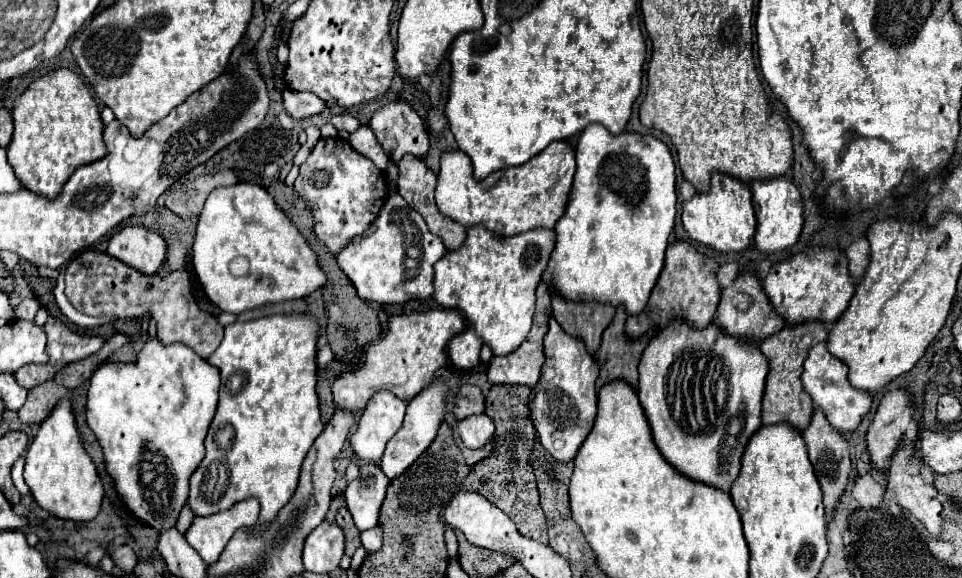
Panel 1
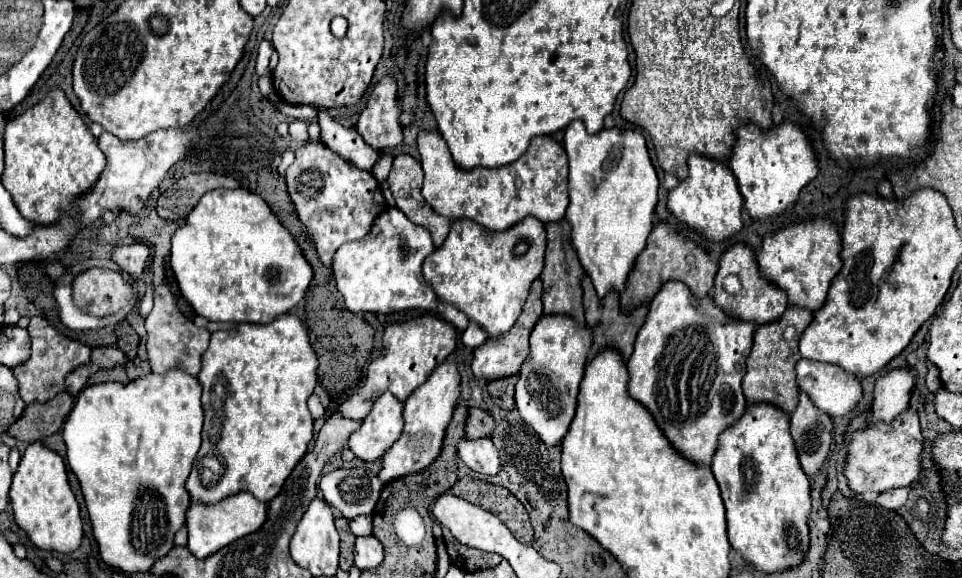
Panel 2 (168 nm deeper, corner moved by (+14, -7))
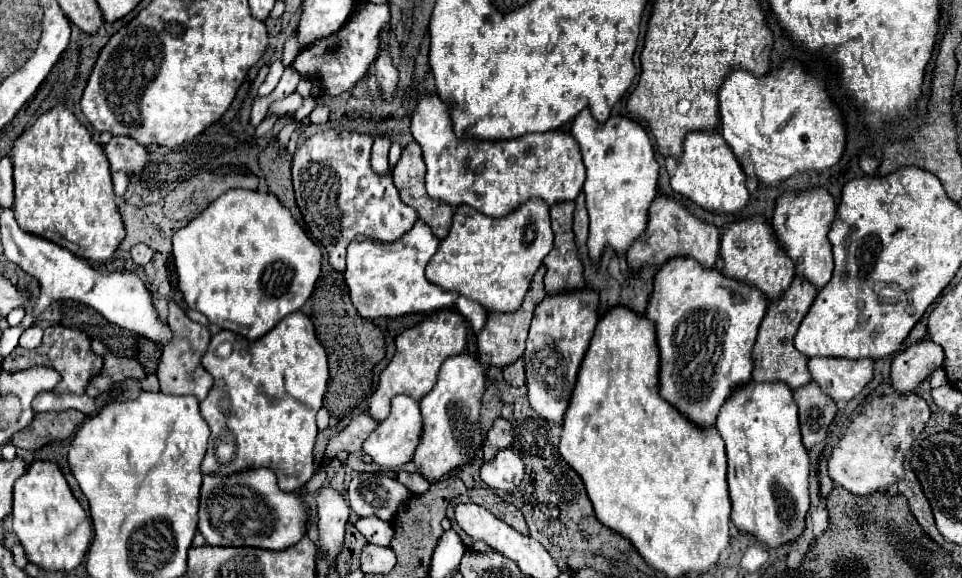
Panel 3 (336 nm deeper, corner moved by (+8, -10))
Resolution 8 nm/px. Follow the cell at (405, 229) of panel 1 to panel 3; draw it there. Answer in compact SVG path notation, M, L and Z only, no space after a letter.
M418 220L410 232L406 232L400 240L384 244L370 238L356 238L348 244L346 256L346 284L350 290L352 304L356 306L362 318L396 318L404 314L418 312L436 312L444 308L452 308L456 304L458 294L452 290L444 290L426 280L424 268L434 256L440 240L432 234L426 222Z

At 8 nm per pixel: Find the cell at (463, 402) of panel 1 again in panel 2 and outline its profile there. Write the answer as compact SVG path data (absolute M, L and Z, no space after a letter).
M468 407L468 417L466 417L466 437L468 439L480 439L488 437L494 429L494 419L476 407Z

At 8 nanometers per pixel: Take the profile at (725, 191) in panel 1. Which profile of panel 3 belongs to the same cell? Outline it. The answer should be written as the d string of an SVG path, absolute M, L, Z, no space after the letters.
M698 130L688 132L682 144L682 156L676 162L676 172L670 178L672 190L698 206L712 212L734 214L748 202L746 190L746 174L740 168L740 162L734 158L728 142L722 138L718 130Z

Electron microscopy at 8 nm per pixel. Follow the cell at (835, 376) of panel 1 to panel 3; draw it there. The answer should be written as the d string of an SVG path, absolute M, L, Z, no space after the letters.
M816 356L808 362L814 382L832 400L852 400L874 376L874 362L870 358L846 360Z

